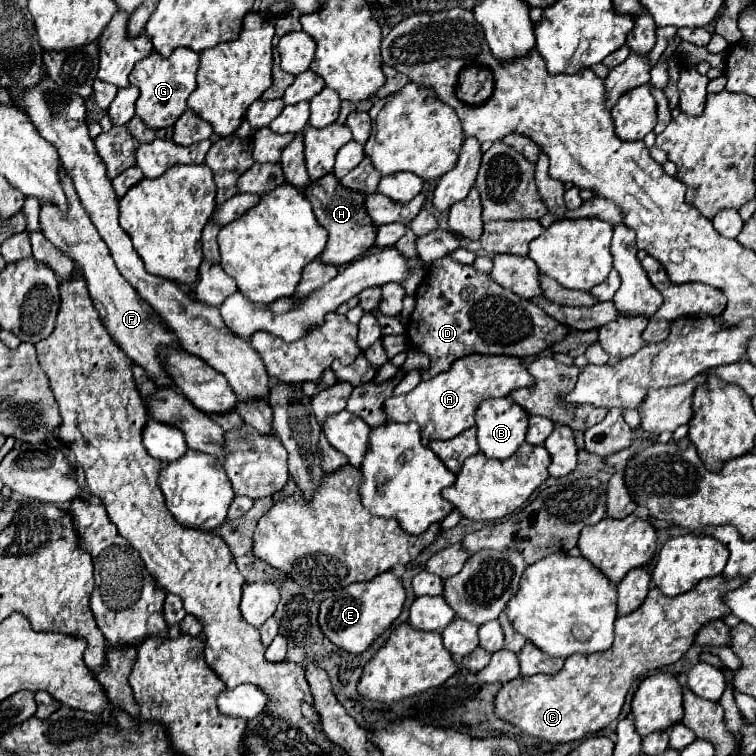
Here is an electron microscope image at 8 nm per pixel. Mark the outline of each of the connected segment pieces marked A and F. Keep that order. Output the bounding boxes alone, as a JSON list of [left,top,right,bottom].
[[383,354,533,442],[41,172,179,386]]

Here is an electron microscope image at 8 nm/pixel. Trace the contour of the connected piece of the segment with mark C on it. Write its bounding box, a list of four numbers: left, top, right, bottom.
[495,576,741,742]

